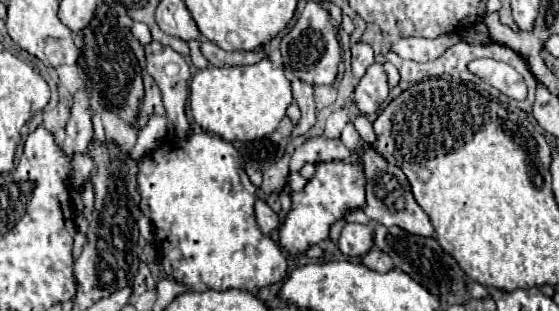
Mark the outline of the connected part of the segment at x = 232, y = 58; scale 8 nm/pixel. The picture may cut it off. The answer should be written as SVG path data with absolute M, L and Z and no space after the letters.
M204 40L202 46L200 46L202 54L206 56L206 60L212 64L212 66L244 66L244 64L256 64L264 58L268 58L268 54L260 48L260 50L252 50L252 52L226 52L222 50L220 46L216 46L214 42L208 42Z

